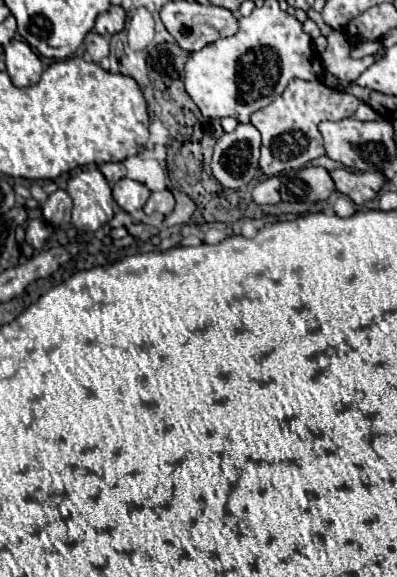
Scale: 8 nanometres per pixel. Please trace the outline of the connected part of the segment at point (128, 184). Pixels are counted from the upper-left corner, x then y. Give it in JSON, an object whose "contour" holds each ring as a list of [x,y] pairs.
{"contour":[[[123,177],[113,187],[113,199],[115,199],[115,203],[121,209],[125,209],[127,213],[131,213],[131,215],[141,213],[141,209],[145,205],[145,201],[149,199],[149,195],[151,195],[151,191],[145,185],[137,183],[133,179],[127,179],[127,177]]]}

